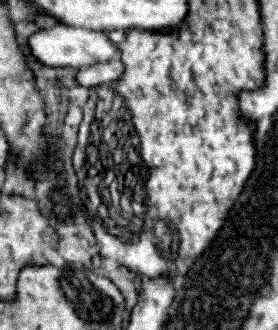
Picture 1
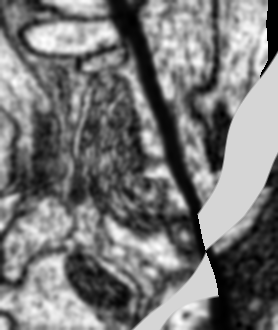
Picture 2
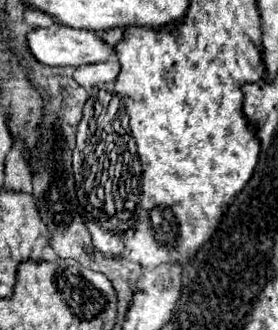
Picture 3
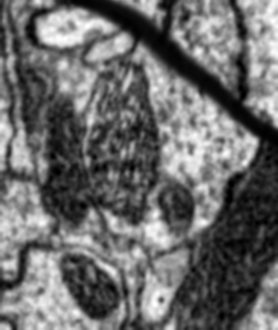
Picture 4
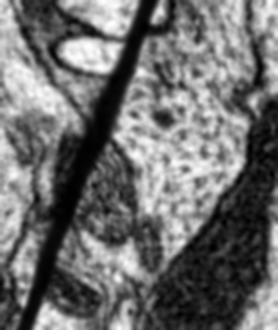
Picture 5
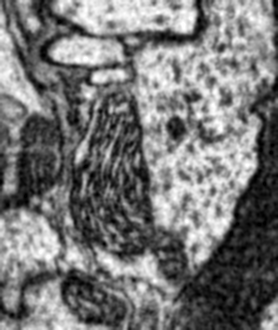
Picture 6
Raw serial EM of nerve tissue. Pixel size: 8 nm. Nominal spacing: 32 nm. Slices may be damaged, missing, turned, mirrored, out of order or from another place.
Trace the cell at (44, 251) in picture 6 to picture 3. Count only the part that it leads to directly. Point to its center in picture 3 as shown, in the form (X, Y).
(13, 232)

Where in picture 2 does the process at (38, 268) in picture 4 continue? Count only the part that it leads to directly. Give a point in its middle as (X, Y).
(70, 301)

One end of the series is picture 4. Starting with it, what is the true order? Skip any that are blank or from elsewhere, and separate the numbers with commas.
4, 3, 1, 2, 5, 6

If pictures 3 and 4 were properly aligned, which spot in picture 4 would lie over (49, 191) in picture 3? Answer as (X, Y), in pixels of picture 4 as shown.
(57, 179)

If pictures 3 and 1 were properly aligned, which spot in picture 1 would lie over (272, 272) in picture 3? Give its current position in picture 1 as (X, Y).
(269, 269)

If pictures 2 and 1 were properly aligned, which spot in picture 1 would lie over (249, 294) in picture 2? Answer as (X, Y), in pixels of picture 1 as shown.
(247, 278)

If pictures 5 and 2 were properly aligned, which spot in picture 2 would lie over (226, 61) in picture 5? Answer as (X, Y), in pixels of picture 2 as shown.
(195, 56)

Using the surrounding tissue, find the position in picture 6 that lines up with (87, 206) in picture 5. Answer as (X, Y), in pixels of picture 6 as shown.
(96, 217)

